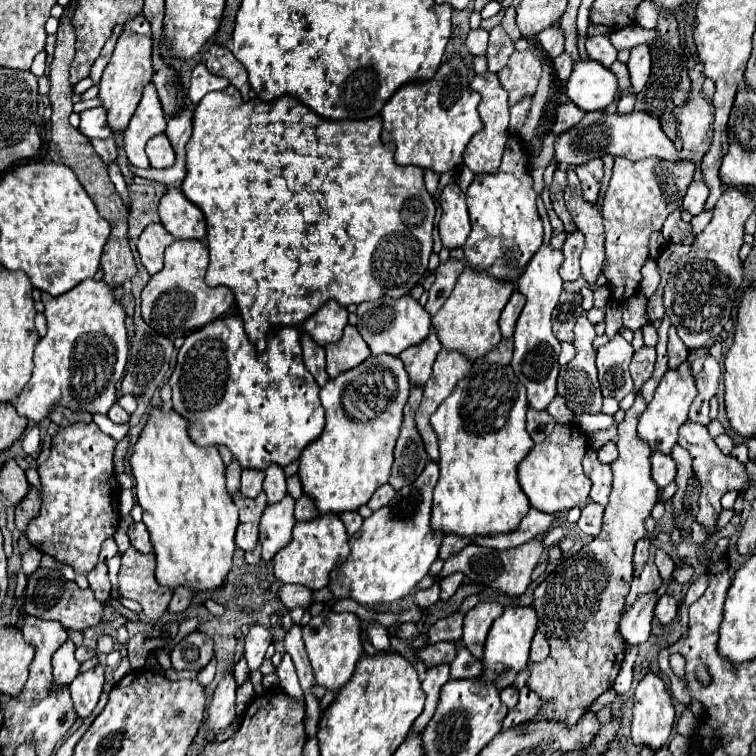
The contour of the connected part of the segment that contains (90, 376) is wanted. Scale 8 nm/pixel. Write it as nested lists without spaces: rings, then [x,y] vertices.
[[[85,280],[55,298],[43,294],[43,304],[49,330],[35,348],[33,378],[17,398],[17,412],[35,424],[47,420],[55,406],[107,414],[117,400],[115,384],[123,378],[129,352],[123,306],[115,302],[111,288],[97,280]]]

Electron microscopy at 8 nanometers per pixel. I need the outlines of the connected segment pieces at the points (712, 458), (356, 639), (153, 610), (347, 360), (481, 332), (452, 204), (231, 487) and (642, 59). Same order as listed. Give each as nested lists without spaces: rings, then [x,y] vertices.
[[[685,422],[681,428],[679,428],[679,446],[683,446],[689,454],[691,454],[691,460],[693,460],[693,472],[697,476],[697,480],[701,482],[701,496],[699,496],[699,512],[697,512],[697,522],[701,522],[705,526],[705,530],[709,532],[709,536],[713,534],[713,528],[715,528],[715,522],[717,522],[717,516],[721,512],[721,506],[719,506],[719,500],[725,492],[729,490],[747,490],[749,486],[753,486],[755,482],[749,478],[747,474],[747,468],[745,464],[741,464],[739,460],[731,458],[731,456],[725,456],[715,440],[709,436],[707,432],[707,426],[703,424],[695,424],[695,422]]]
[[[321,612],[319,616],[313,616],[303,626],[303,642],[307,646],[307,654],[309,654],[309,660],[313,666],[315,684],[323,686],[325,690],[337,692],[351,680],[351,676],[355,672],[355,664],[363,652],[361,622],[351,612],[345,612],[345,614]]]
[[[129,548],[123,554],[119,570],[119,590],[123,598],[139,602],[143,612],[151,620],[163,616],[173,596],[171,588],[165,588],[155,580],[155,556],[141,554],[135,548]]]
[[[345,326],[343,338],[335,344],[327,344],[327,374],[329,378],[339,376],[341,372],[361,364],[371,352],[369,346],[361,340],[361,334],[355,326]]]
[[[465,268],[465,272],[459,276],[451,296],[441,306],[441,310],[433,316],[431,324],[437,328],[439,340],[447,350],[459,350],[463,356],[467,356],[471,362],[483,358],[487,352],[491,352],[501,342],[499,332],[499,316],[503,306],[507,304],[509,296],[513,292],[513,284],[499,282],[491,278],[485,272],[475,272],[471,268]]]
[[[449,182],[443,192],[441,192],[441,220],[439,220],[439,232],[445,248],[457,248],[463,246],[469,232],[471,232],[471,222],[469,222],[469,212],[465,204],[465,192],[455,184]]]
[[[233,458],[231,464],[227,466],[227,472],[225,472],[229,494],[235,494],[241,488],[241,472],[243,472],[241,464],[237,464],[237,458]]]
[[[649,44],[635,46],[631,50],[631,58],[629,58],[627,66],[629,66],[633,90],[641,92],[649,80],[649,74],[651,74],[651,48],[649,48]]]

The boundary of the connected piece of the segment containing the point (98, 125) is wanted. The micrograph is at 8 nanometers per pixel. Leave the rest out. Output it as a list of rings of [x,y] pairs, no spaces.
[[[99,106],[81,112],[79,130],[87,138],[109,138],[109,136],[113,136],[113,130],[109,128],[107,116],[105,116],[105,108],[99,108]]]

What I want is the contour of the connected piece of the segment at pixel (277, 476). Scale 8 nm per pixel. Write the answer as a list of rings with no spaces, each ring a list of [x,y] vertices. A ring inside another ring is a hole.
[[[271,464],[267,470],[265,470],[265,482],[263,482],[263,490],[267,494],[267,502],[269,504],[275,504],[279,502],[287,490],[285,490],[285,474],[283,474],[283,468],[279,464]]]

